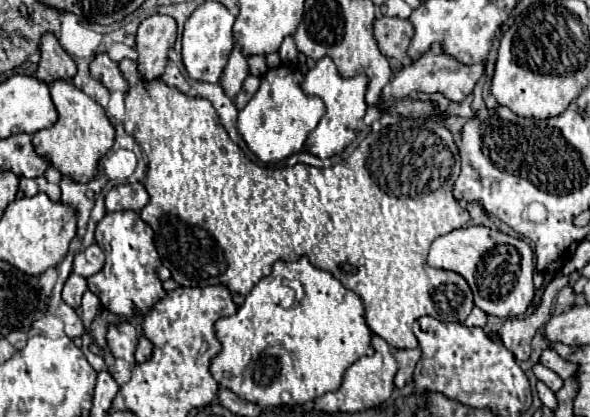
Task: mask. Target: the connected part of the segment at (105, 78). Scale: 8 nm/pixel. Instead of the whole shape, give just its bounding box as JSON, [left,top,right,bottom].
[89,53,129,93]

